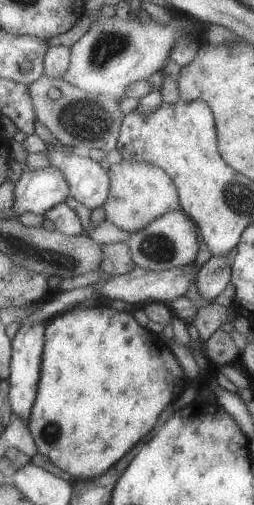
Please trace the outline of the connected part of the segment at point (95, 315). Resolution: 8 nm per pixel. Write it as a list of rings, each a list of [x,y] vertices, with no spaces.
[[[96,305],[88,309],[77,307],[57,315],[48,322],[45,344],[45,355],[43,355],[43,371],[40,379],[40,389],[34,405],[29,427],[35,437],[39,451],[48,457],[57,467],[63,469],[72,481],[93,479],[105,473],[118,459],[121,459],[129,449],[142,437],[145,437],[151,427],[155,425],[159,413],[180,396],[190,381],[186,377],[183,368],[179,365],[173,352],[168,348],[166,342],[158,334],[150,332],[147,328],[141,327],[133,318],[133,315],[124,311],[117,311],[113,307],[101,307]]]

